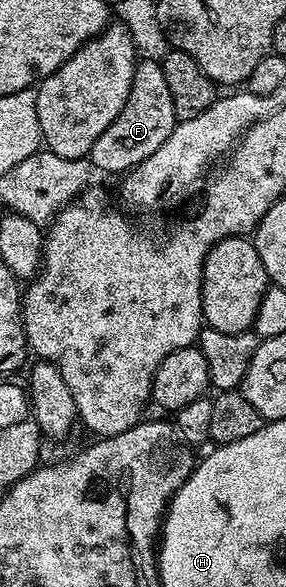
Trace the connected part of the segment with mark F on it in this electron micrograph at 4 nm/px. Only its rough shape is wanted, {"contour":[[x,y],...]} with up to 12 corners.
{"contour":[[138,60],[131,95],[95,139],[92,168],[124,175],[177,126],[161,61]]}

